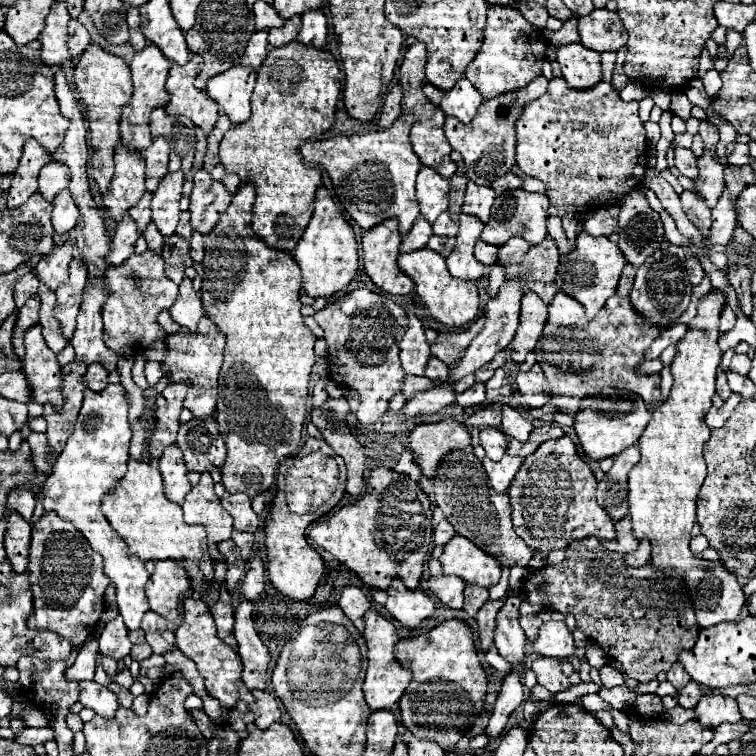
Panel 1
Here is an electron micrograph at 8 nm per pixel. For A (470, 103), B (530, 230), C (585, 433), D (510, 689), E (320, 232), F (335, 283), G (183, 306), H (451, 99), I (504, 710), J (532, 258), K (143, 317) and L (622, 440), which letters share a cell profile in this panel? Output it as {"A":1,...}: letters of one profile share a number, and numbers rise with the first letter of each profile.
{"A":1,"B":2,"C":3,"D":4,"E":5,"F":5,"G":6,"H":1,"I":4,"J":7,"K":8,"L":3}

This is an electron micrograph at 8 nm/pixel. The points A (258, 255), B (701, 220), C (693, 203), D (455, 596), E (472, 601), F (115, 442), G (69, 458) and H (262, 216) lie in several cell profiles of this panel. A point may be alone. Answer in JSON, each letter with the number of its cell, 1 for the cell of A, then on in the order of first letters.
{"A":1,"B":2,"C":2,"D":3,"E":4,"F":5,"G":5,"H":6}

